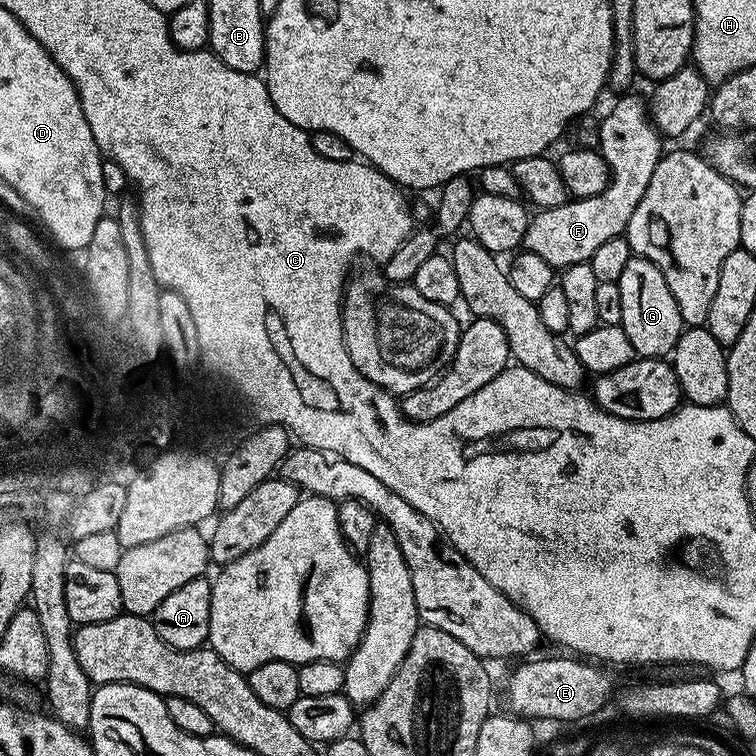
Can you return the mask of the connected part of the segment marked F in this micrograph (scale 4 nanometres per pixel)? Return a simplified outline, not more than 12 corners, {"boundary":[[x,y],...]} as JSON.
{"boundary":[[632,95],[602,116],[606,190],[539,209],[523,247],[553,270],[627,233],[666,151]]}

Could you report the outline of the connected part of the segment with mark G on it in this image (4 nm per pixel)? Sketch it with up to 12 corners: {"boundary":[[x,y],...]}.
{"boundary":[[633,254],[618,283],[637,357],[667,357],[686,325],[654,262]]}

